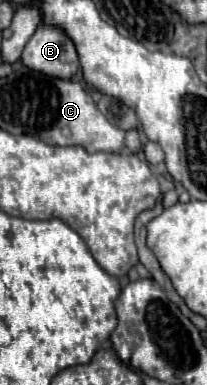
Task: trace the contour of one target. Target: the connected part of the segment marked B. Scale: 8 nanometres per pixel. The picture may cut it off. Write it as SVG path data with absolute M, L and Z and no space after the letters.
M41 24L25 44L21 62L53 78L73 78L79 70L79 58L73 42L61 28Z

